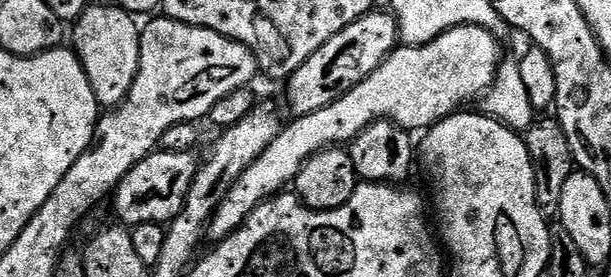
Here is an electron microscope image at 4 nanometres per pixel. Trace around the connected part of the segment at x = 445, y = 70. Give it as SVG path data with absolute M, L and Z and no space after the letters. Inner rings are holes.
M466 24L433 38L433 42L428 44L412 44L396 48L387 55L385 62L381 62L377 70L373 70L373 74L369 74L369 78L365 78L365 82L357 82L357 86L353 86L349 94L337 98L333 106L325 106L325 110L317 110L313 114L296 116L290 121L292 124L286 123L282 131L277 134L277 138L273 138L273 142L269 142L266 150L251 163L249 170L245 170L245 174L241 174L241 178L233 182L229 194L221 202L221 206L215 209L215 215L211 217L211 222L205 229L206 235L210 239L212 236L212 241L215 242L223 240L226 236L232 236L245 222L245 218L249 218L249 214L257 210L257 206L261 206L272 196L280 195L286 189L283 187L286 184L288 187L294 181L301 166L310 156L317 154L323 148L350 145L351 141L357 138L357 134L361 134L361 130L365 130L373 122L391 120L408 132L419 134L432 128L447 116L454 116L464 106L470 105L467 104L470 100L478 101L486 96L487 91L495 85L499 66L505 59L505 53L499 44L502 44L500 37L489 30Z

